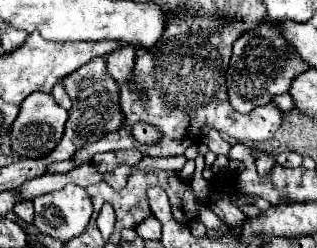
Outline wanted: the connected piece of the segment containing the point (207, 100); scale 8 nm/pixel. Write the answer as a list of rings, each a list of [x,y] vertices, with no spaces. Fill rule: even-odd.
[[[171,17],[169,29],[165,29],[165,37],[157,41],[157,49],[151,49],[149,53],[137,53],[135,57],[133,73],[137,73],[137,81],[141,81],[141,85],[149,89],[149,105],[137,105],[137,101],[133,101],[133,93],[121,87],[121,109],[125,111],[125,125],[121,133],[109,133],[109,137],[93,145],[85,145],[85,149],[81,149],[81,153],[77,153],[73,161],[77,165],[83,165],[89,163],[95,153],[133,147],[155,159],[183,155],[189,145],[201,141],[203,123],[215,127],[219,133],[235,141],[259,143],[271,139],[279,129],[283,115],[273,103],[261,105],[249,115],[239,115],[227,101],[225,71],[231,59],[231,45],[237,37],[241,37],[241,29],[237,29],[237,25],[229,25],[229,29],[217,31],[215,25],[217,19],[213,17]],[[139,121],[149,123],[161,131],[159,143],[145,145],[131,135],[131,127]]]

